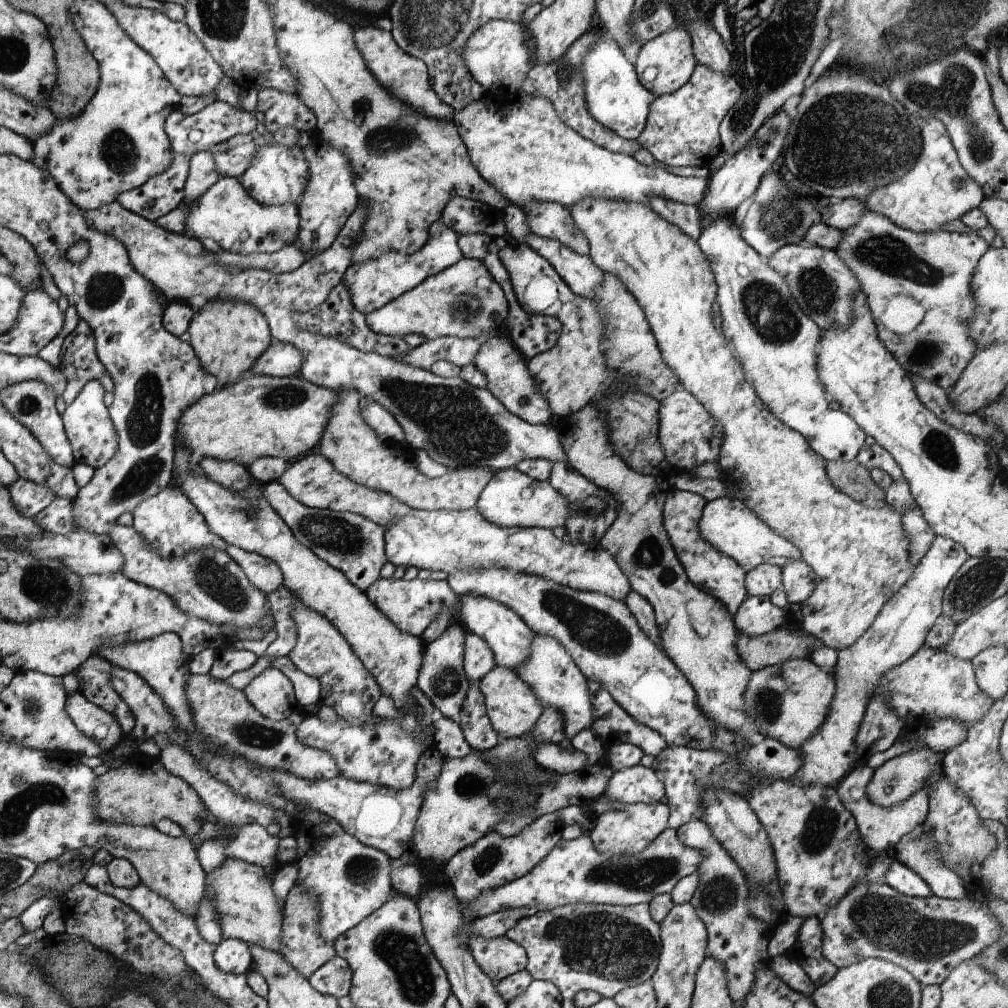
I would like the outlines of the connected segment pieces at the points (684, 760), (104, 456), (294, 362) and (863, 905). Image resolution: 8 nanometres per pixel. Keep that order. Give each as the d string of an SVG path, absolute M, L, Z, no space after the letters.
M765 737L752 744L744 755L731 757L718 751L703 751L684 745L668 745L657 758L657 768L663 774L665 795L668 798L668 828L677 830L682 823L701 815L701 796L706 787L730 789L744 798L754 781L760 779L790 779L802 768L800 749L783 745L779 740Z
M89 380L80 394L71 402L64 404L62 416L65 417L66 436L73 447L74 464L85 464L94 470L104 467L117 453L117 432L109 415L105 389L99 380Z
M279 340L270 343L270 346L252 363L248 374L293 377L300 374L304 363L303 352L296 345Z
M882 881L856 883L835 905L828 907L819 920L823 930L823 955L838 970L876 957L905 968L922 987L941 985L961 962L982 952L997 941L1001 933L1000 921L989 912L986 903L973 901L967 896L962 899L949 899L934 893L924 898L911 897Z

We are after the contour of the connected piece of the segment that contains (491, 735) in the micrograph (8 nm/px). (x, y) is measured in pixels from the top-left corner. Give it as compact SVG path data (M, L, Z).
M472 683L467 690L458 724L474 751L489 751L500 741L500 735L488 718L484 693L477 683Z

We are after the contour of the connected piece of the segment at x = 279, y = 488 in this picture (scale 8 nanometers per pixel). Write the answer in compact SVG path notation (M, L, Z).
M278 481L263 485L263 495L292 530L296 540L306 545L330 566L341 570L360 590L366 590L380 577L380 569L388 561L384 528L358 513L315 509L302 504Z

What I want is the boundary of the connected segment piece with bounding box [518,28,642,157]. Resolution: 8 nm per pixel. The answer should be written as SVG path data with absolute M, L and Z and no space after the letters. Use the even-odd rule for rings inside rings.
M598 28L588 30L577 41L574 41L565 52L565 55L562 55L558 60L548 64L534 63L518 91L532 96L540 95L550 100L558 118L574 130L574 132L582 136L582 138L593 142L600 148L611 150L613 153L622 153L633 157L636 151L642 148L641 144L637 140L624 138L617 132L611 131L610 128L600 124L590 114L587 107L583 79L584 57L593 47L595 41L598 41L603 34L603 30Z

